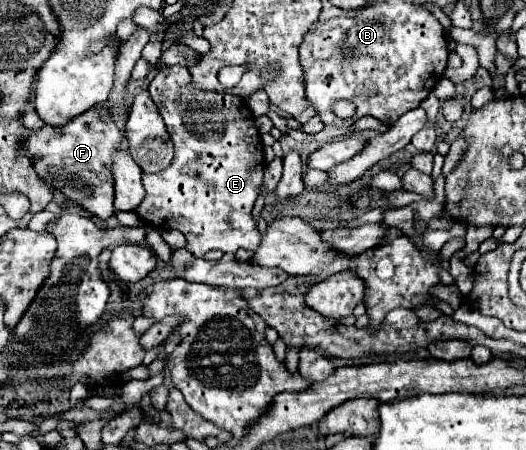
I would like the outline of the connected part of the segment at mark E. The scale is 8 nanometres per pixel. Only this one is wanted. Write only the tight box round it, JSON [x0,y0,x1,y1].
[136,65,264,257]

